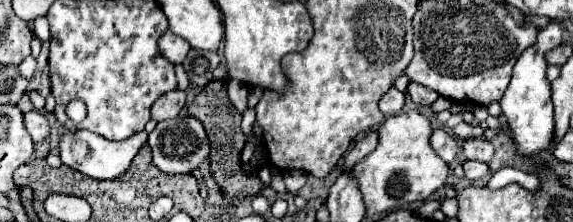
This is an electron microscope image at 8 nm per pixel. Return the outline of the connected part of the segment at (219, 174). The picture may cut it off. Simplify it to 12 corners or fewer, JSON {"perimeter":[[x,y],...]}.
{"perimeter":[[211,81],[189,105],[211,139],[211,171],[231,197],[263,183],[239,167],[241,115],[227,83]]}

